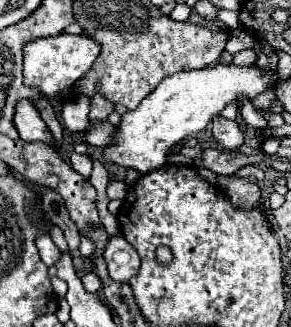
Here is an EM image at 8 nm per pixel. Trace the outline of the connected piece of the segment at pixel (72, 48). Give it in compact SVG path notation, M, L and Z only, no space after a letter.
M56 35L56 37L42 37L30 41L24 47L24 85L30 89L42 91L46 97L54 97L60 91L74 85L74 81L82 79L88 69L92 67L94 59L100 53L100 45L84 35Z

